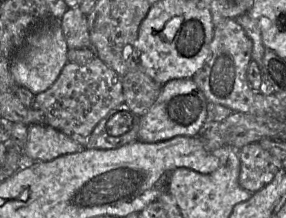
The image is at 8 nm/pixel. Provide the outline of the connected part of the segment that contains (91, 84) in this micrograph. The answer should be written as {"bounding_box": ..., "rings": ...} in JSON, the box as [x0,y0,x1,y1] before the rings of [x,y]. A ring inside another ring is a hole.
{"bounding_box":[29,57,123,147],"rings":[[[95,57],[85,65],[68,61],[52,86],[35,96],[29,109],[39,114],[39,123],[34,124],[49,125],[84,147],[100,120],[123,103],[122,77]]]}

